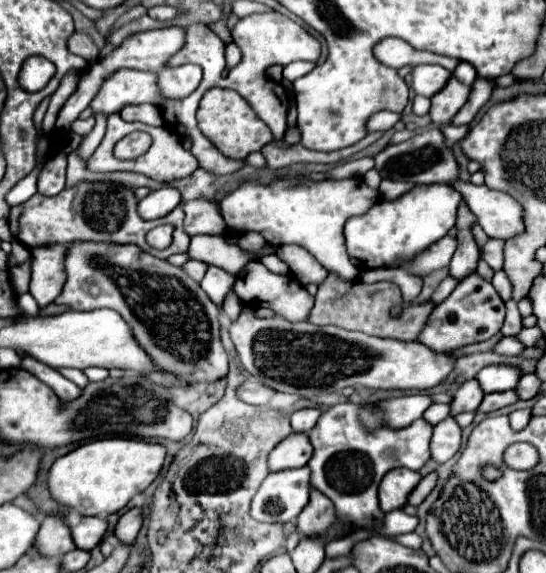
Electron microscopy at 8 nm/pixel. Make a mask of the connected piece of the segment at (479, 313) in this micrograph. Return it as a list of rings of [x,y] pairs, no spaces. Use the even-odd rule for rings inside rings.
[[[480,275],[466,277],[458,287],[452,291],[452,295],[436,305],[424,325],[424,329],[418,335],[418,341],[426,347],[430,347],[436,353],[452,353],[460,347],[486,341],[494,337],[504,321],[504,301],[492,287],[492,283],[484,281]]]

